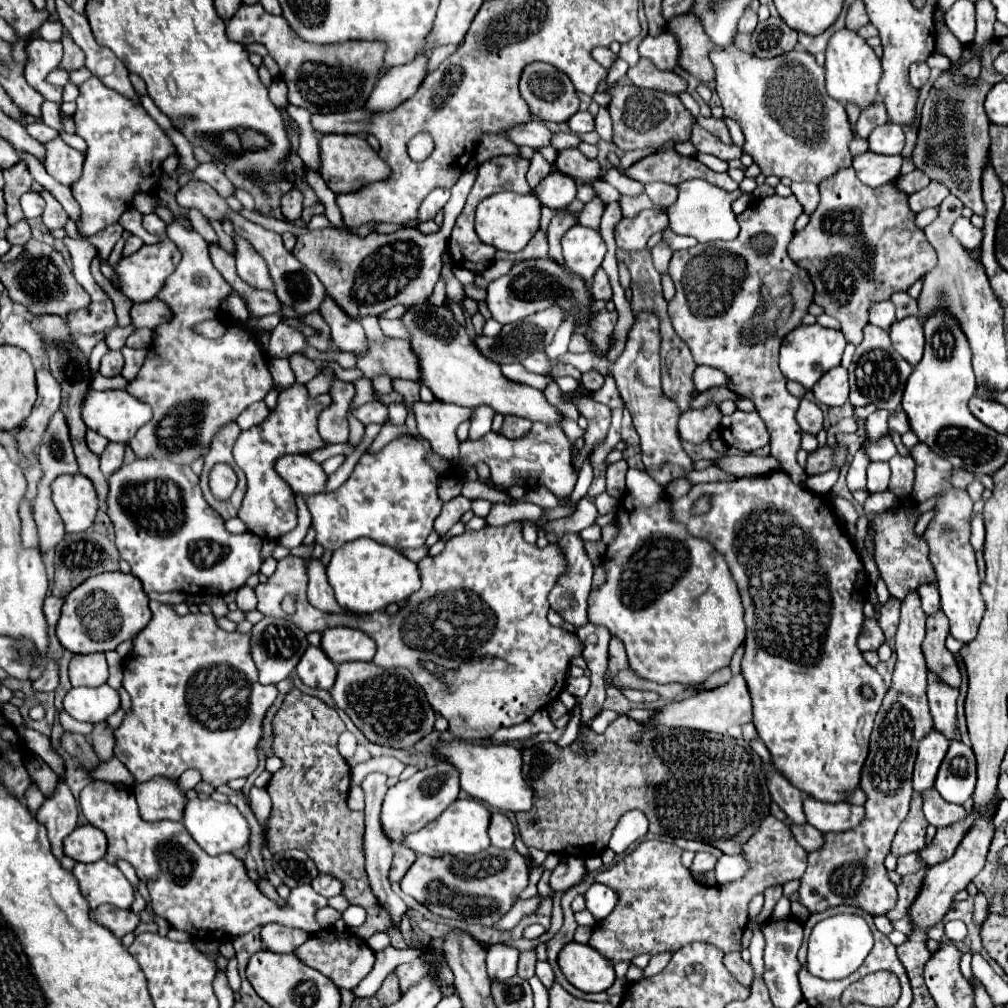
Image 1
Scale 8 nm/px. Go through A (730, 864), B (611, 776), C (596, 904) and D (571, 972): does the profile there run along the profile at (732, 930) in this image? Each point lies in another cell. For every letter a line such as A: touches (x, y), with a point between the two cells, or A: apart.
A: touches (742, 875)
B: touches (754, 831)
C: touches (616, 899)
D: touches (601, 953)

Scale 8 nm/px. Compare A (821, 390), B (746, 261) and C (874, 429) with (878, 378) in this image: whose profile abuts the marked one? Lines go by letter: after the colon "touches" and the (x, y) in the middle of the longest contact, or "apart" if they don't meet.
A: touches (848, 383)
B: apart
C: touches (886, 410)

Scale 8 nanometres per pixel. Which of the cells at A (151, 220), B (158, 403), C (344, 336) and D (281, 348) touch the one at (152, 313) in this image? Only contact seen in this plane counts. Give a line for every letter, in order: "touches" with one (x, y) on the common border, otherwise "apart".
A: apart
B: touches (167, 307)
C: apart
D: apart

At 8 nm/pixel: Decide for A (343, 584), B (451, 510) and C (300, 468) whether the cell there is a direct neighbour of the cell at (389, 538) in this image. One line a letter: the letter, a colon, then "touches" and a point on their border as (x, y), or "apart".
A: touches (371, 539)
B: touches (437, 516)
C: touches (314, 493)

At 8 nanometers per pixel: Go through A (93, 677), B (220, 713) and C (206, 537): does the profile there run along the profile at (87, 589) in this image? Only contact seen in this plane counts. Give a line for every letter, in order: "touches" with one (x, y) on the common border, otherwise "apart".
A: touches (88, 653)
B: touches (147, 622)
C: touches (140, 582)

